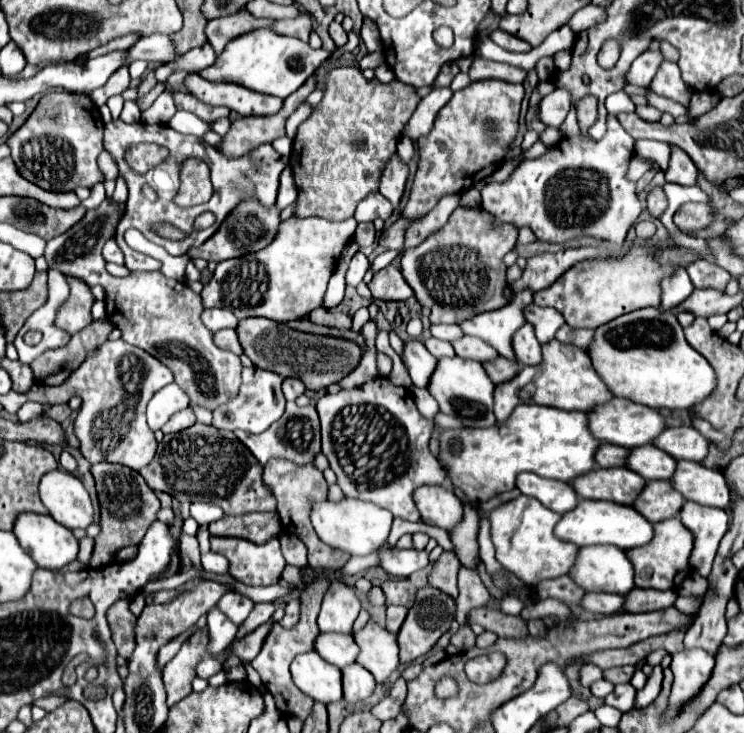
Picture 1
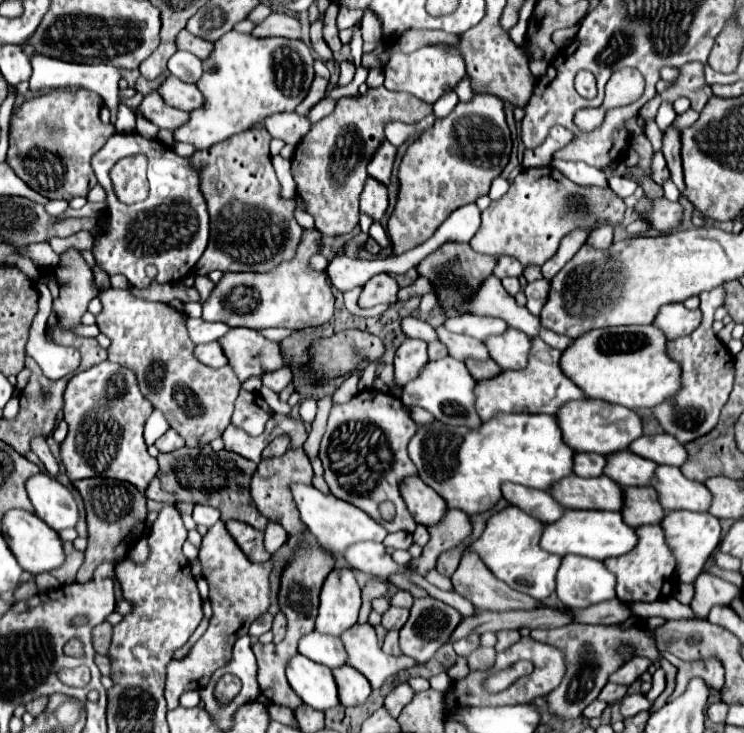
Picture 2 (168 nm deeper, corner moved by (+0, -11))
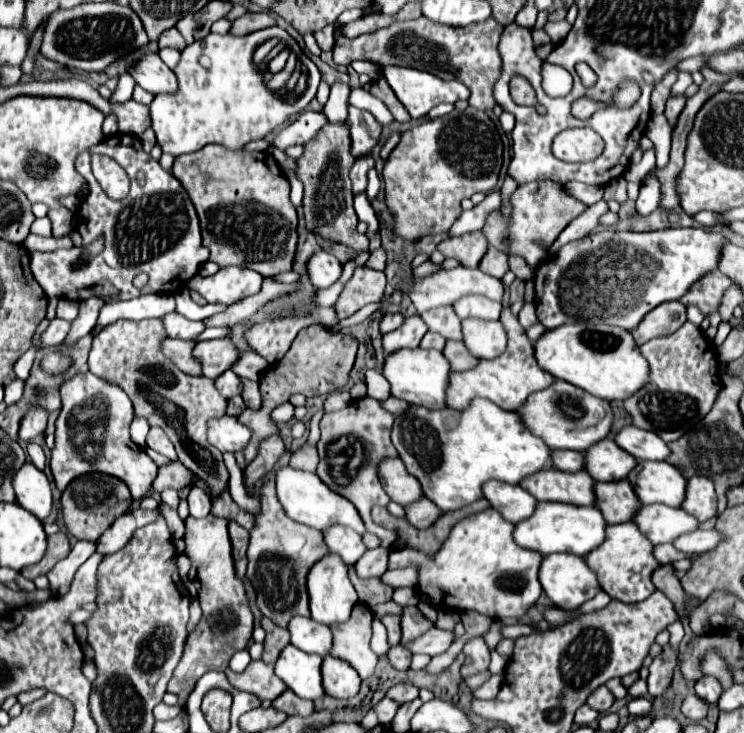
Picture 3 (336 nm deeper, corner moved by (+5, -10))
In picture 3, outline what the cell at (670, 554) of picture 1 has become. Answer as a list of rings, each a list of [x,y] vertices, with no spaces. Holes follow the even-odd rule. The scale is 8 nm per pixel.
[[[634,522],[624,524],[610,524],[606,526],[606,540],[586,554],[586,564],[596,572],[600,588],[608,592],[612,598],[622,602],[642,602],[646,600],[656,588],[652,584],[652,572],[660,566],[652,556],[650,540],[640,534]]]

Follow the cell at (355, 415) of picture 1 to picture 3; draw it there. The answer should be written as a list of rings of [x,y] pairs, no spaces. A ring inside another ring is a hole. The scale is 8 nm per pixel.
[[[360,398],[352,400],[346,408],[324,414],[320,428],[322,428],[322,438],[318,442],[318,454],[320,454],[320,464],[318,464],[318,478],[336,494],[348,498],[356,510],[360,512],[364,526],[368,532],[376,534],[380,538],[380,546],[390,548],[396,542],[396,532],[386,530],[378,524],[372,522],[370,510],[372,506],[386,506],[390,502],[388,494],[384,492],[380,480],[378,480],[378,462],[380,458],[390,458],[398,456],[396,448],[390,442],[390,430],[394,424],[394,416],[386,410],[380,408],[380,402],[374,398]]]

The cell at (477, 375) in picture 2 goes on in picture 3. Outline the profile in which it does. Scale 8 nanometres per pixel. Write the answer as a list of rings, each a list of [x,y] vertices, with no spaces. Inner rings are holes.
[[[448,340],[442,354],[446,356],[452,370],[456,370],[456,372],[470,370],[470,368],[474,368],[478,364],[478,358],[474,358],[460,340]]]

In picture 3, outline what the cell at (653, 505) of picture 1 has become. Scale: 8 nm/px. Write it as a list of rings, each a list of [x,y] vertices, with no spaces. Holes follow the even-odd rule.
[[[628,480],[596,482],[594,496],[596,496],[594,506],[602,512],[606,524],[628,522],[640,508],[640,502]]]

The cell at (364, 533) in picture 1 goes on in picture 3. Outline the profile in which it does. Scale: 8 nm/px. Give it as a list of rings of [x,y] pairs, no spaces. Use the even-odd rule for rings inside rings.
[[[284,466],[276,472],[276,494],[278,494],[278,502],[282,504],[284,512],[306,526],[312,526],[316,530],[326,530],[326,526],[332,524],[342,524],[342,526],[350,526],[354,528],[358,534],[364,534],[364,522],[358,514],[358,510],[354,510],[354,504],[346,498],[342,498],[340,494],[332,492],[324,482],[320,482],[320,478],[312,472],[306,470],[298,470],[292,466]]]

